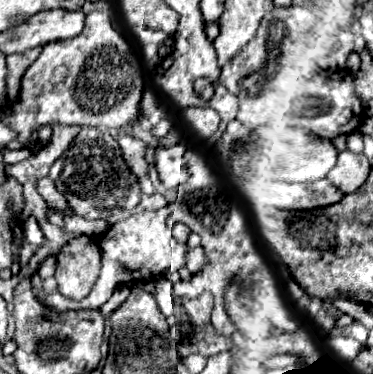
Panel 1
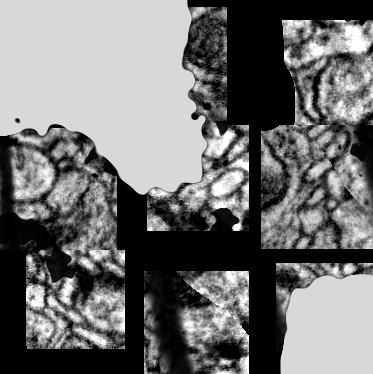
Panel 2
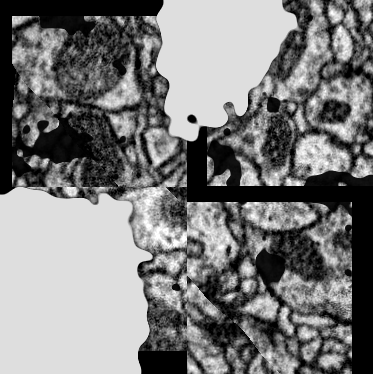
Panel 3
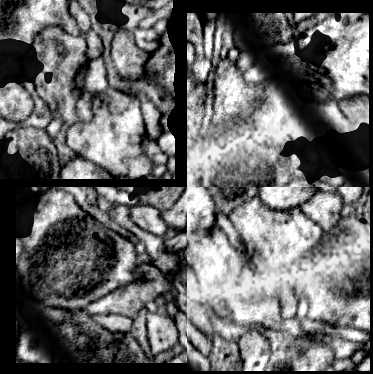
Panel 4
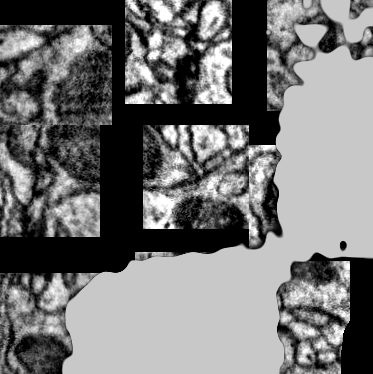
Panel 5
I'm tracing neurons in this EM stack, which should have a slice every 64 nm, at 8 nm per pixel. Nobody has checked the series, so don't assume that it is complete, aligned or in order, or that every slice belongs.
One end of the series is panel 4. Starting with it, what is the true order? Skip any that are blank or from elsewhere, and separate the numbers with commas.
4, 5, 3, 1, 2

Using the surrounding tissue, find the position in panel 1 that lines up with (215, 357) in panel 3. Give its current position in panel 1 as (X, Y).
(241, 304)

